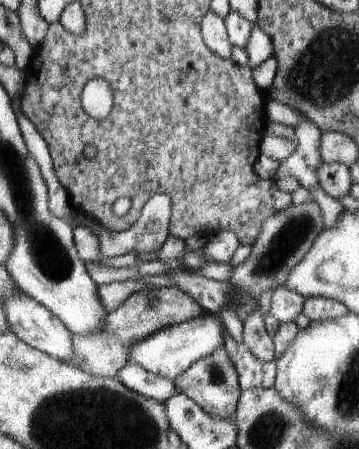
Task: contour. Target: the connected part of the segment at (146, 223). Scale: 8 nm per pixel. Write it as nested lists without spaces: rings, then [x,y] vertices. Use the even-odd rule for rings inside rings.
[[[166,194],[152,196],[130,229],[97,237],[101,252],[111,261],[127,253],[141,254],[160,250],[169,235],[171,211],[170,198]]]

